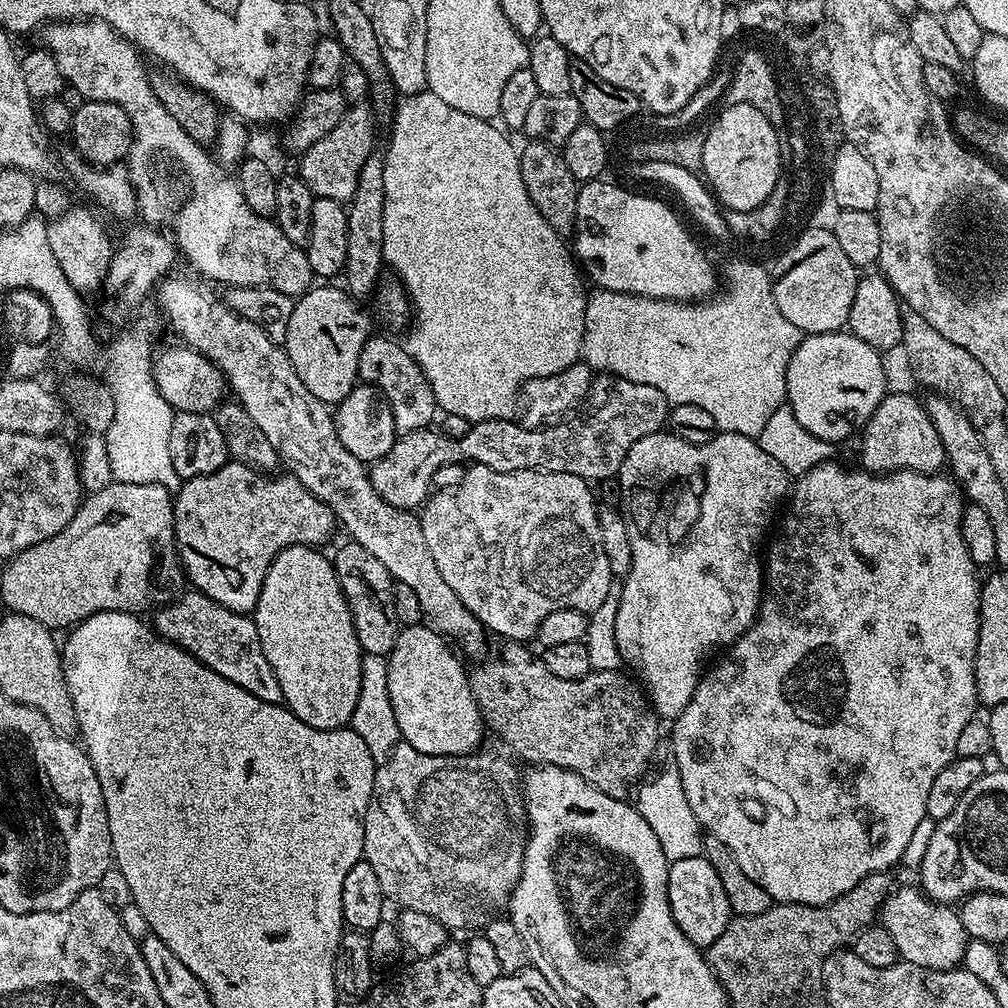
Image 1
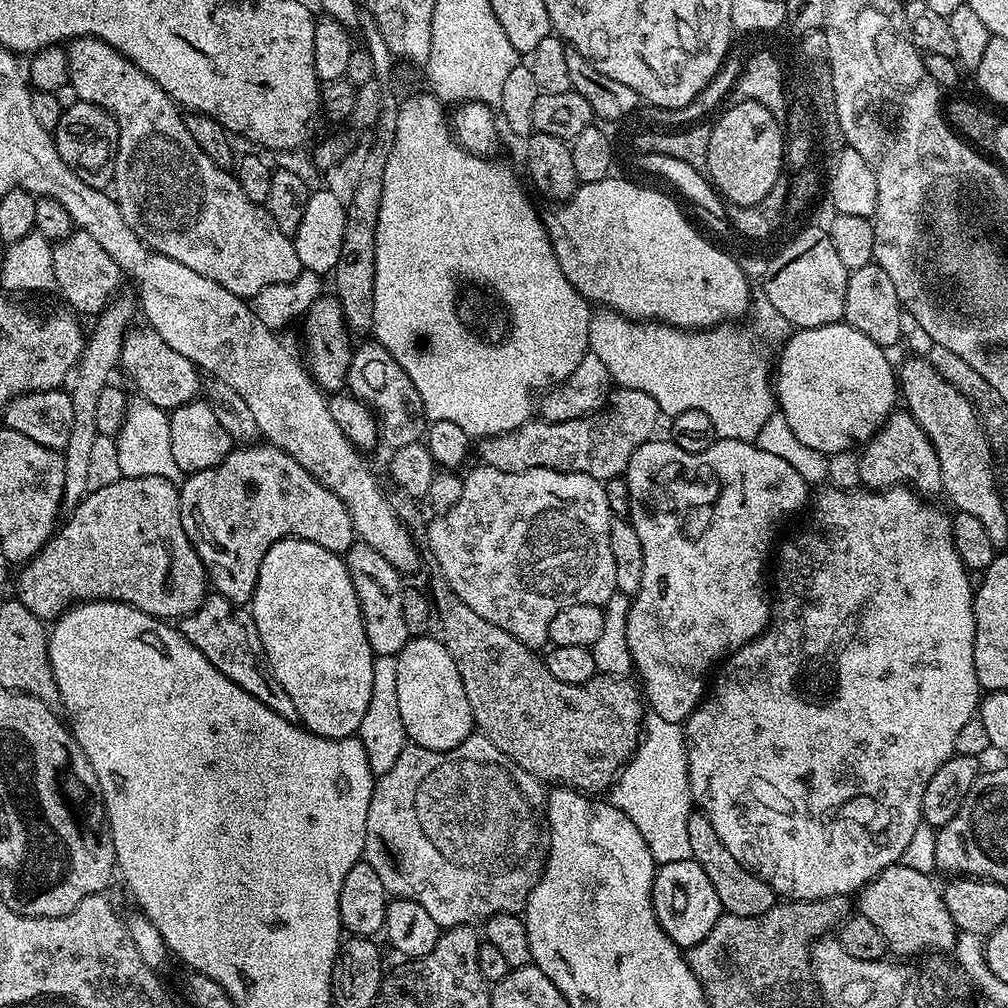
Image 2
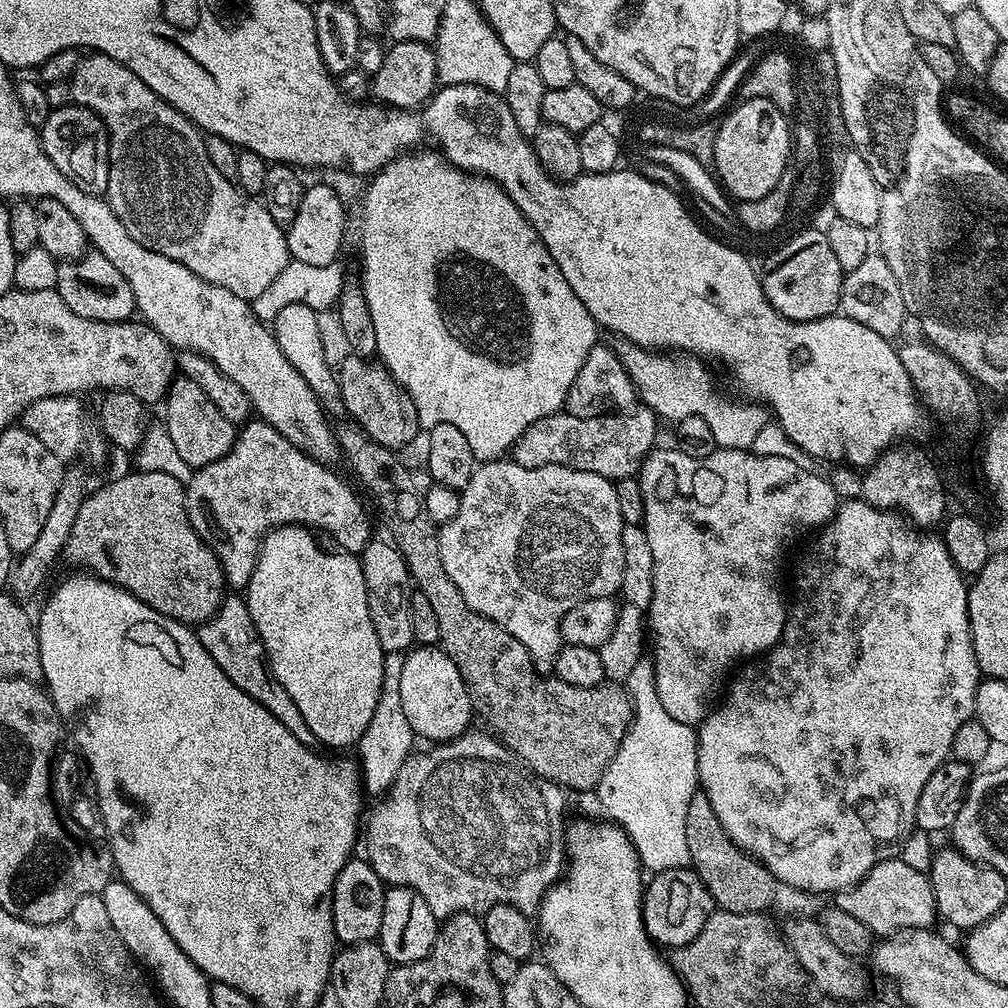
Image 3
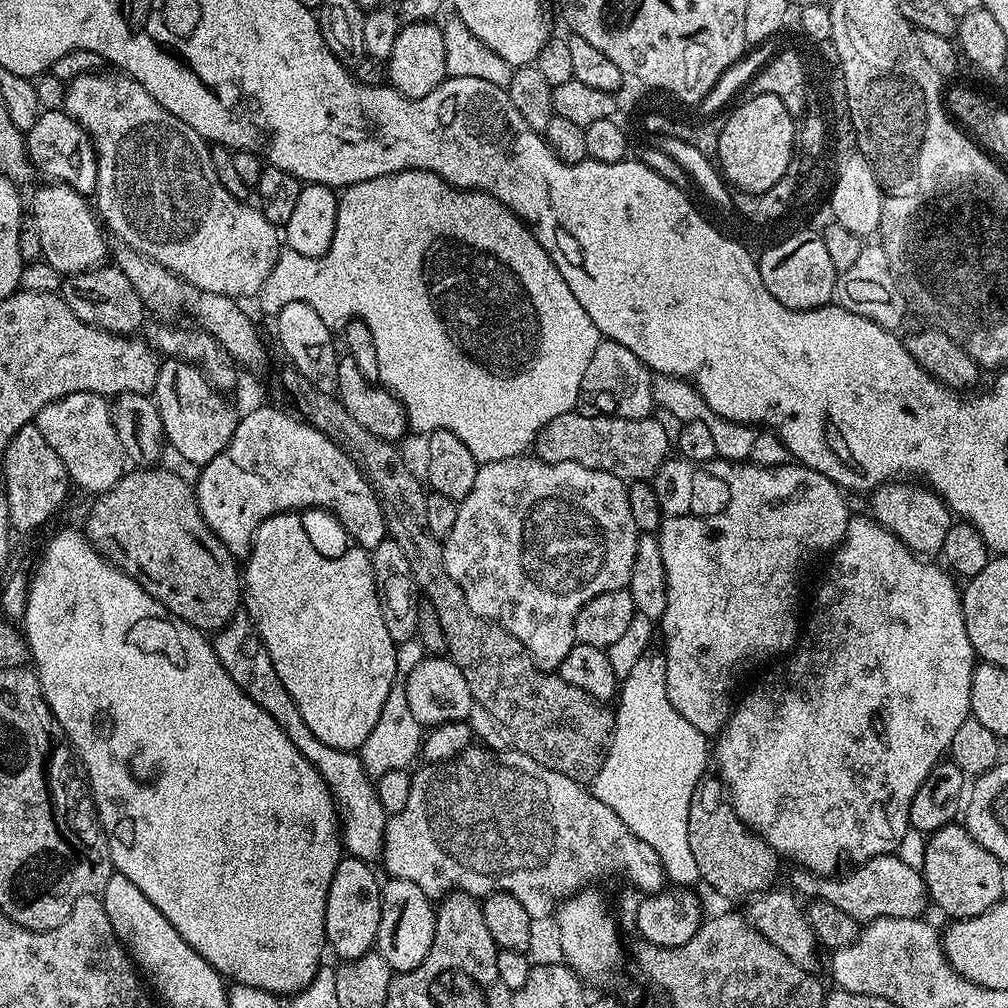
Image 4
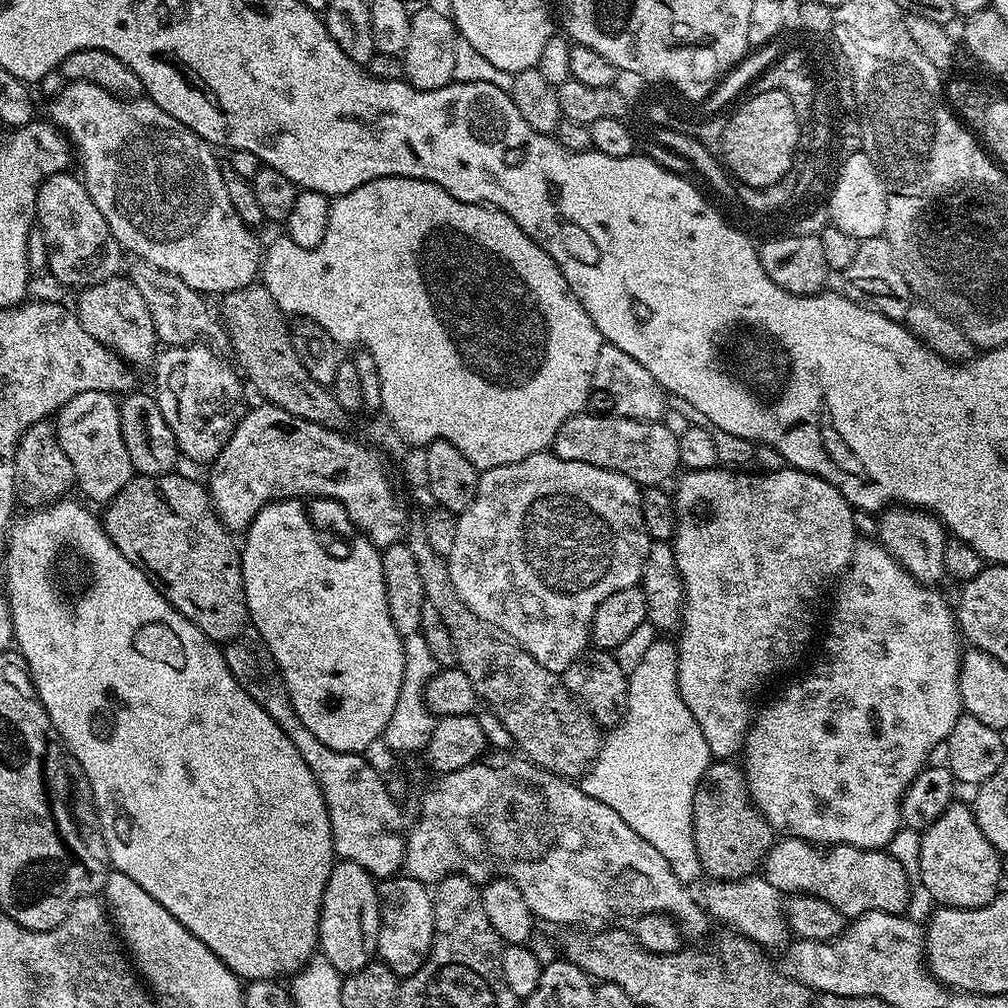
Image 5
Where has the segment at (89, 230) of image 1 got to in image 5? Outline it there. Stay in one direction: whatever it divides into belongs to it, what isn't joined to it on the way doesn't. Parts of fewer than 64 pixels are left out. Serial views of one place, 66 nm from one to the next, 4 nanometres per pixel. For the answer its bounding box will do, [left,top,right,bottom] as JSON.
[74,274,158,369]

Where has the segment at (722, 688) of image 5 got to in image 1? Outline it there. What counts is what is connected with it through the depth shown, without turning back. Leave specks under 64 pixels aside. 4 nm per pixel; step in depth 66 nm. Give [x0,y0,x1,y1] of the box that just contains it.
[614,430,790,722]

